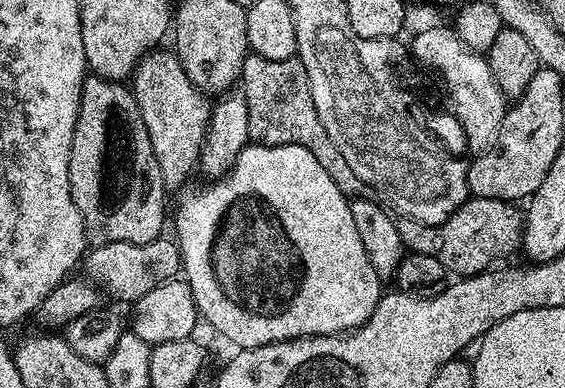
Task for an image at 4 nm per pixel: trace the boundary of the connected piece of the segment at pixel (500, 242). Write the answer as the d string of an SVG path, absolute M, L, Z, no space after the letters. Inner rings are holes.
M468 197L467 201L441 224L427 226L423 222L397 221L397 232L410 253L424 253L439 260L455 276L482 274L498 258L518 251L521 246L524 215L518 205L492 198Z

